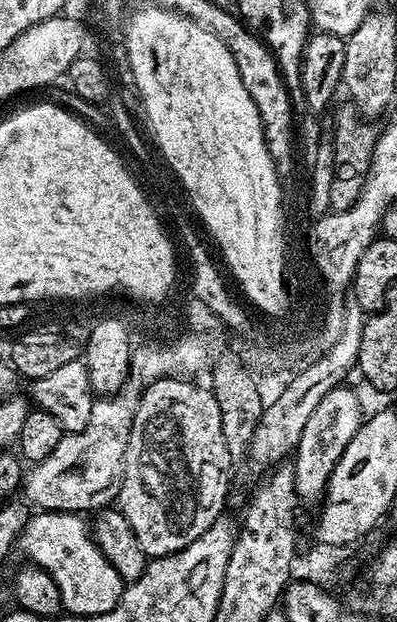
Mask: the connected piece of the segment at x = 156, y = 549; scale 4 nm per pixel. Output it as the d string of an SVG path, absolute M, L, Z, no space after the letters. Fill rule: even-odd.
M187 377L157 379L154 383L148 383L144 386L143 393L139 397L137 413L133 417L133 425L129 433L129 445L125 449L123 480L119 486L117 507L118 510L123 512L125 521L129 521L129 525L137 537L137 545L141 545L145 554L149 557L158 557L177 553L193 541L200 539L221 518L224 514L223 506L227 503L227 494L231 491L231 466L233 466L233 460L229 448L225 445L225 433L221 429L221 405L217 405L217 397L210 386L198 387L197 384L190 383Z

